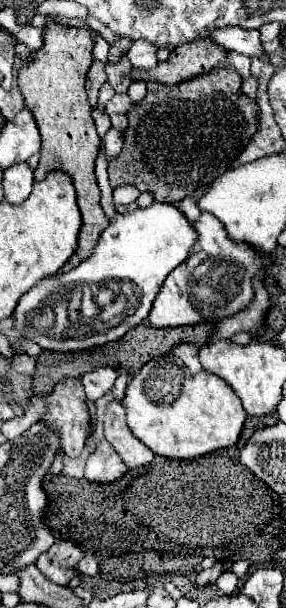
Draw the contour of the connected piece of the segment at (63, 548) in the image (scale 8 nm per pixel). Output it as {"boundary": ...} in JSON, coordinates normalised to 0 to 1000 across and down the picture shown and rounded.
{"boundary":[[[199,890],[164,910],[129,919],[129,936],[192,962],[234,962],[262,939],[248,939],[290,916],[290,906],[248,890]]]}

